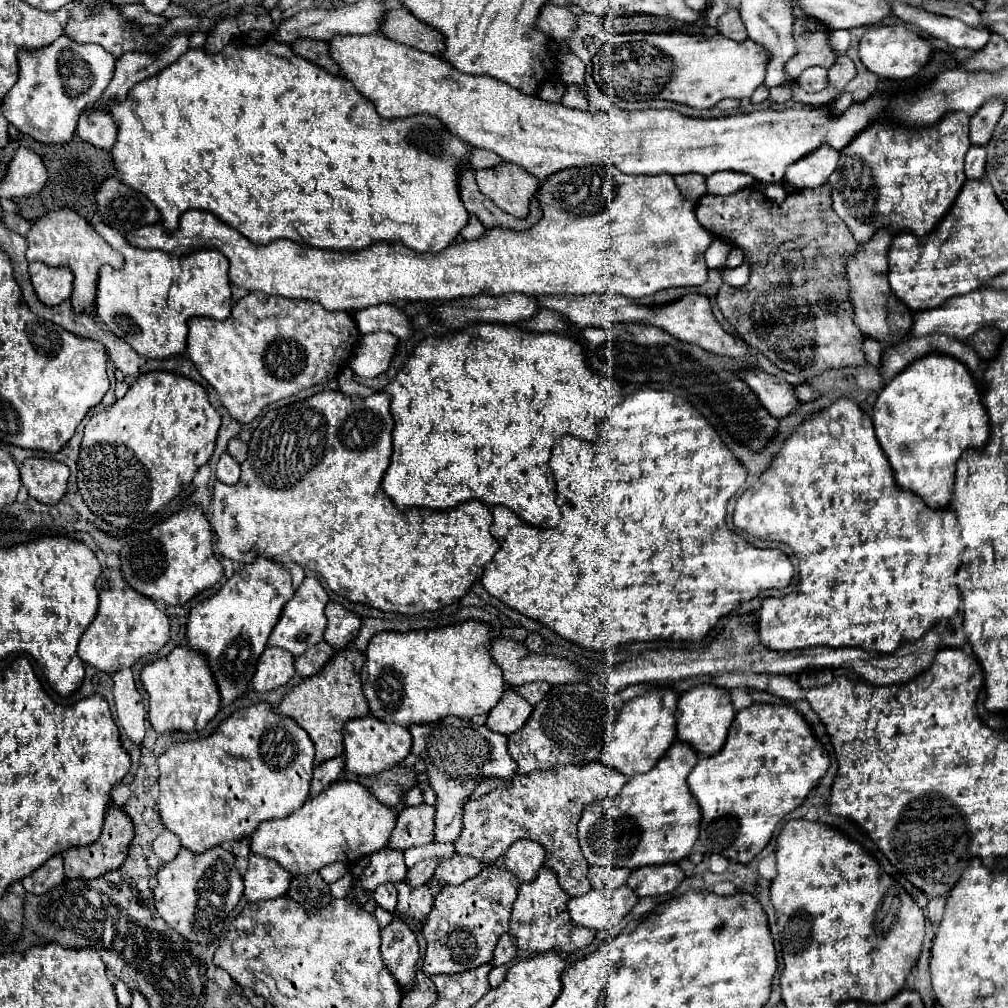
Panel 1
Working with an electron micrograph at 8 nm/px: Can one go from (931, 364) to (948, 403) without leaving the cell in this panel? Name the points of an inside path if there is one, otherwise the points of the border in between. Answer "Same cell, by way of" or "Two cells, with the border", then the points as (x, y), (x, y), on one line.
Same cell, by way of (942, 383)

